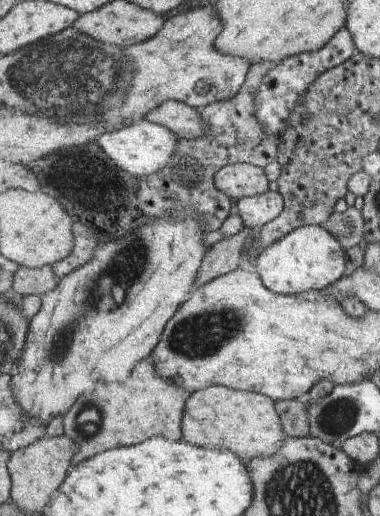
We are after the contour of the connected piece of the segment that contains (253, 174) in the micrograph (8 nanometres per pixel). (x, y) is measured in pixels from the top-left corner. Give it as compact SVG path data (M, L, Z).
M242 161L224 166L214 176L214 185L230 199L241 200L265 194L270 180L263 167Z

